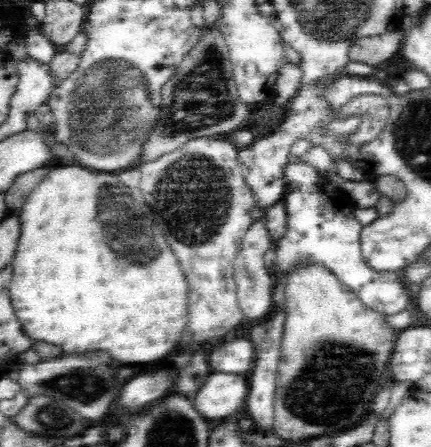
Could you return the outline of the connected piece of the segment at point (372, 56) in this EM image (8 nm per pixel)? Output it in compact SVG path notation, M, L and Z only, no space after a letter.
M386 32L385 34L358 38L349 48L349 59L353 62L365 62L376 69L381 62L389 60L400 52L401 39L404 32Z

